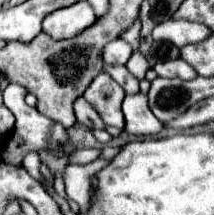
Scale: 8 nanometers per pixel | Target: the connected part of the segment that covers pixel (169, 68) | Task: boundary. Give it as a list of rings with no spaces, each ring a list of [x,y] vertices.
[[[182,58],[158,62],[158,64],[154,66],[154,70],[156,70],[158,76],[162,76],[162,78],[182,78],[182,80],[192,80],[192,78],[198,76],[198,74],[196,74]]]

